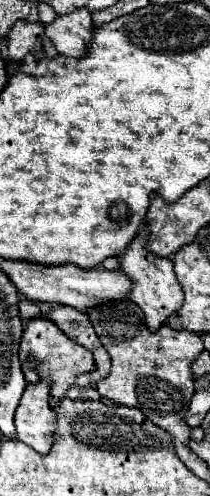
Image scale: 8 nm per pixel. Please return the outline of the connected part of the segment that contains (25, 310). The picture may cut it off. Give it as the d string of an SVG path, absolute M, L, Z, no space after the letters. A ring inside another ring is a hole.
M21 300L21 302L19 302L19 316L21 316L23 324L25 324L27 320L41 316L41 312L39 312L39 306L33 304L31 300Z

